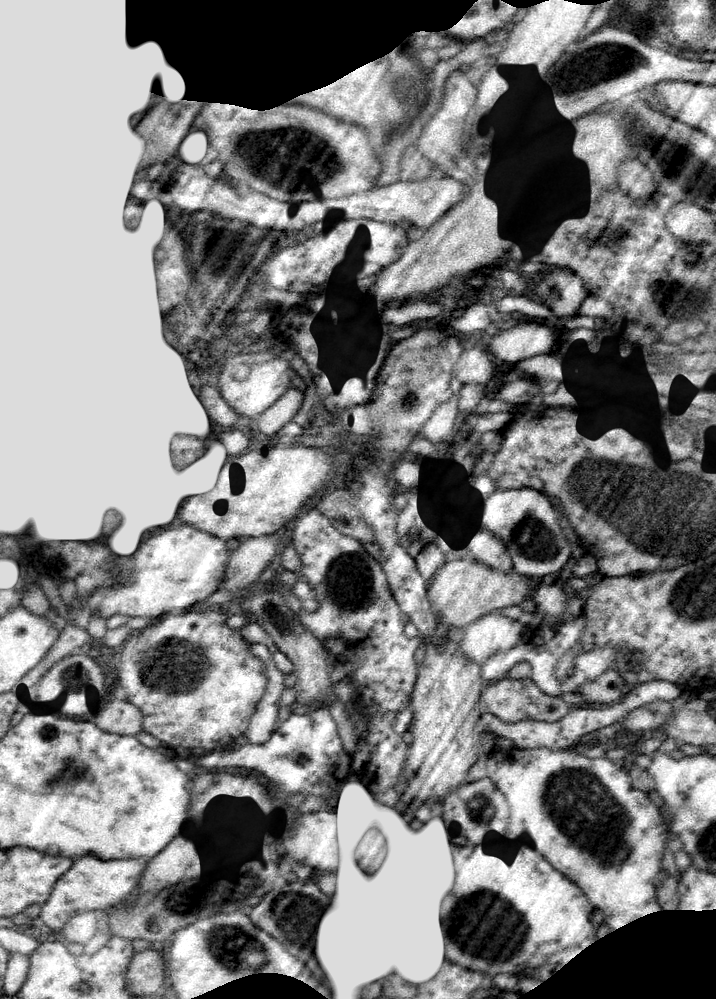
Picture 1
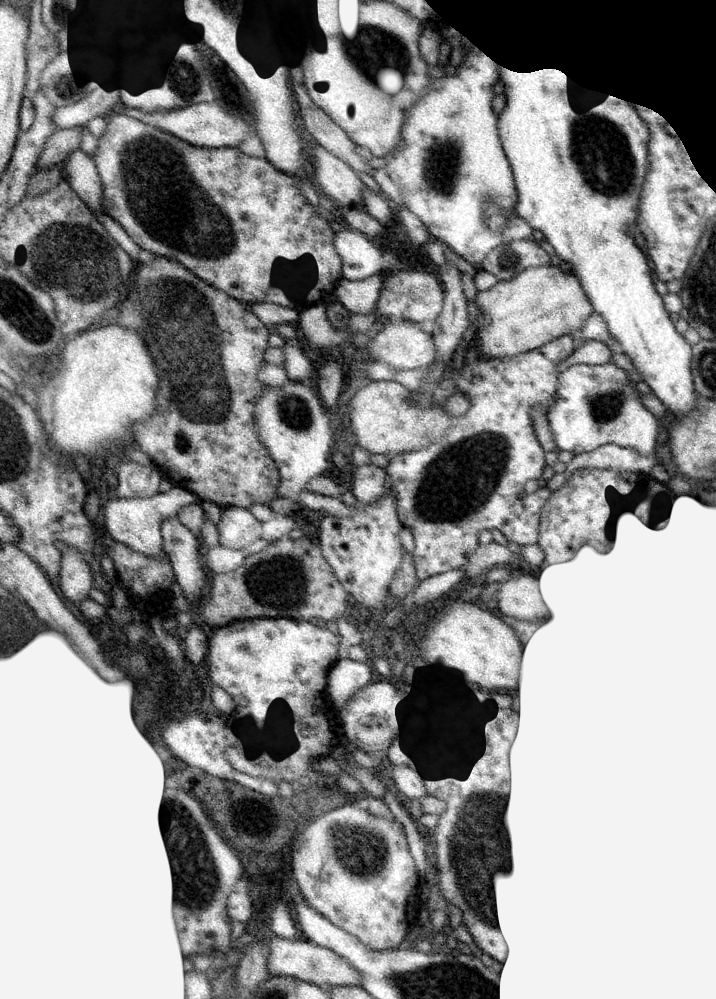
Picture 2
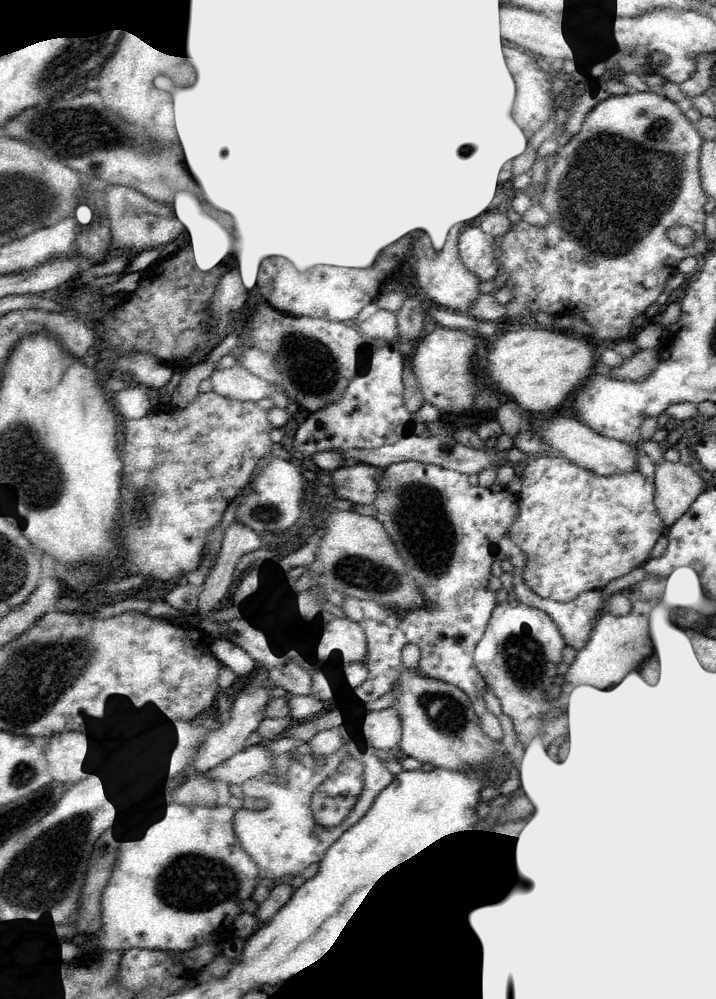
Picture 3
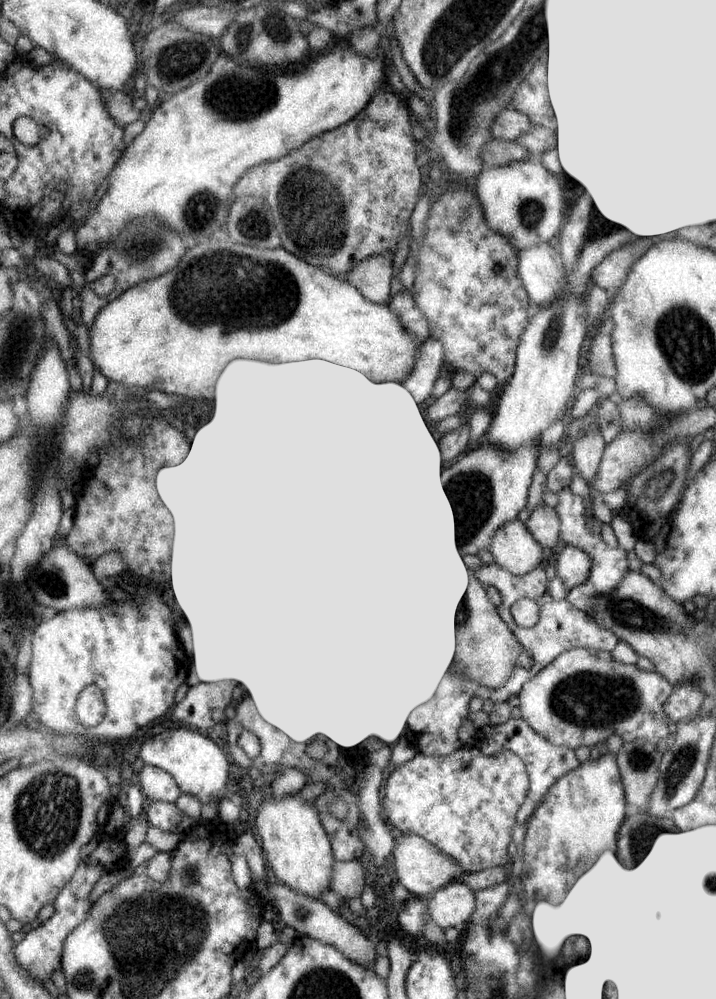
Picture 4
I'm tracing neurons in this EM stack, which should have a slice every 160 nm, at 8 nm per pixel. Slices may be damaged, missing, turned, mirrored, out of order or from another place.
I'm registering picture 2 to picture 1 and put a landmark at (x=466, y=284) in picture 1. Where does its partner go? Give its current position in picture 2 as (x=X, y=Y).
(x=139, y=619)

